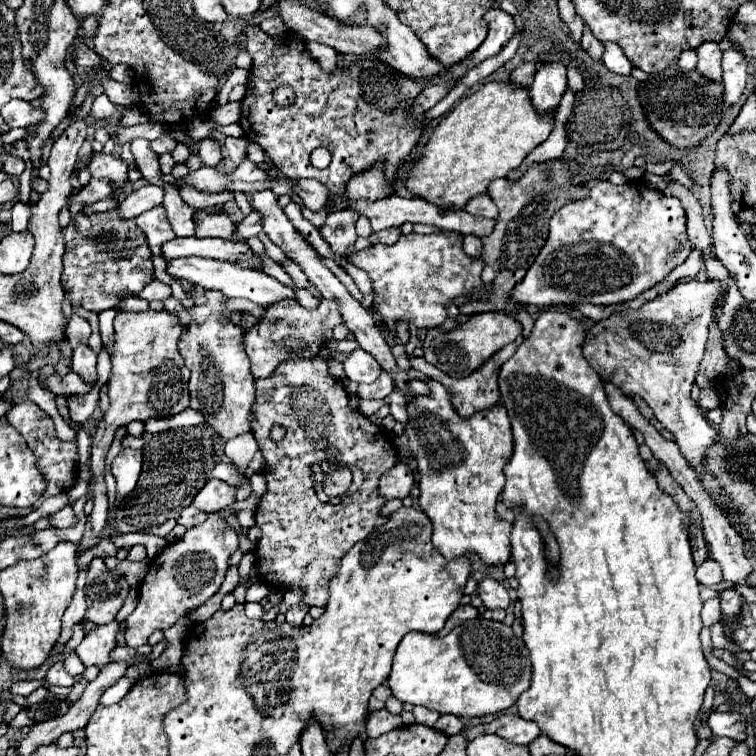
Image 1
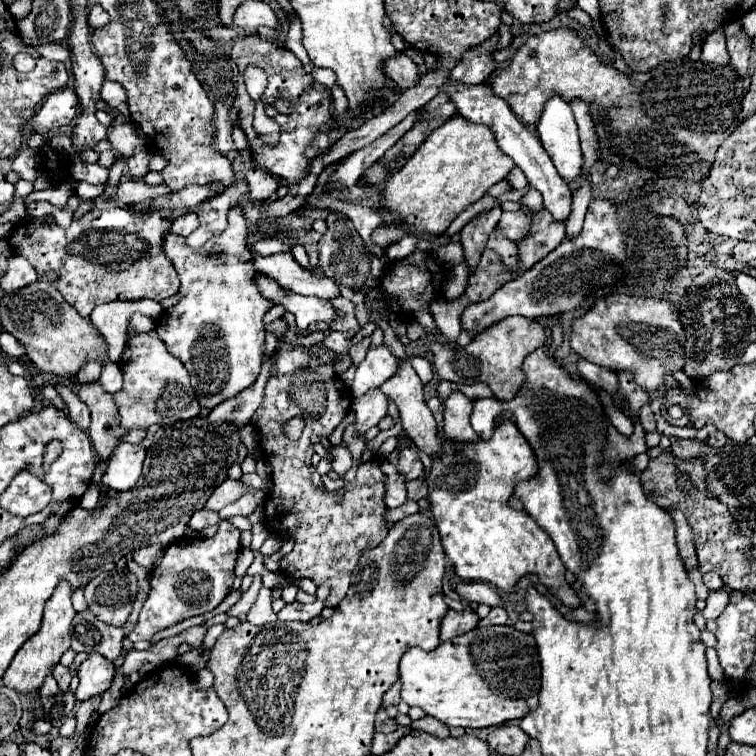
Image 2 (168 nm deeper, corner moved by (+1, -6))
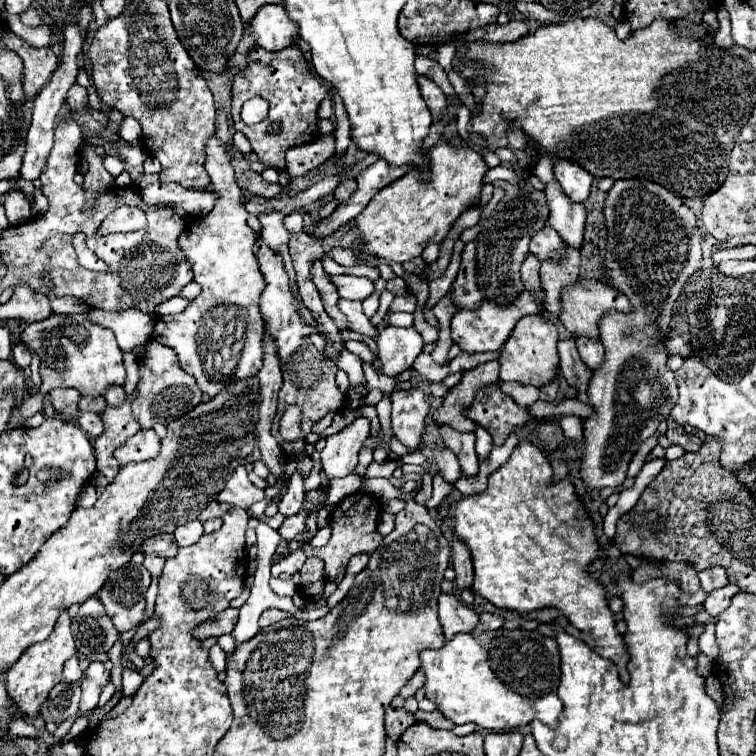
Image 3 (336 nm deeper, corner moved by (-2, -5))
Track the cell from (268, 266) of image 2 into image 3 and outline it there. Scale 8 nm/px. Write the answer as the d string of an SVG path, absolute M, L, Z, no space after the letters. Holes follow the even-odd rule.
M333 276L333 284L339 290L339 298L347 300L365 300L373 292L373 282L369 278L357 276Z

